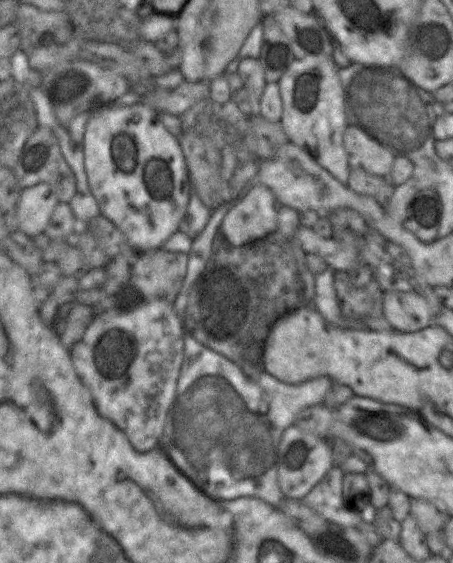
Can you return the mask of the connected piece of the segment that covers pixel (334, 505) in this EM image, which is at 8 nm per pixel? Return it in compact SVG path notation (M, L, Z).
M338 465L327 472L302 501L328 522L357 528L365 522L361 513L349 510L342 496L345 472Z

